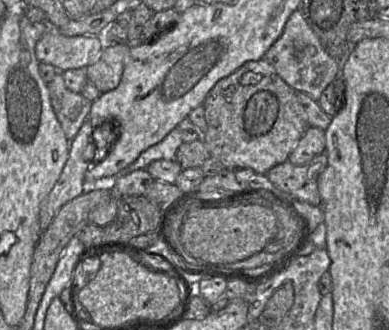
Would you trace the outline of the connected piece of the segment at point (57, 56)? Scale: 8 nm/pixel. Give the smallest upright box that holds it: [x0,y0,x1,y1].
[35,28,104,71]

